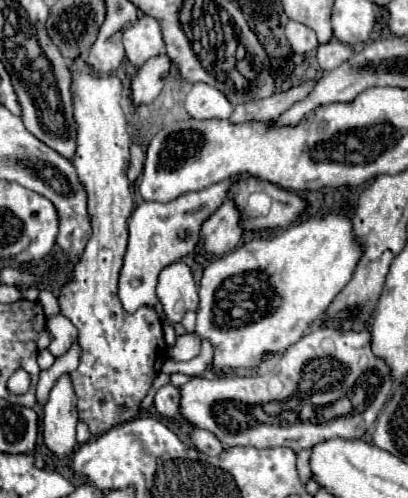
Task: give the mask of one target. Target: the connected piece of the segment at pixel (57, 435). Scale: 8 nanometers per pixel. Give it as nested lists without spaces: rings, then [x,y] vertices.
[[[63,374],[49,392],[45,402],[45,430],[43,438],[49,450],[57,456],[67,456],[73,452],[75,426],[77,426],[77,396],[73,394],[73,384],[69,382],[69,374]]]

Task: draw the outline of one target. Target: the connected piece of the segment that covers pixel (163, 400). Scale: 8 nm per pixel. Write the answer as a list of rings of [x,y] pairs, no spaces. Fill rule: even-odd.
[[[171,384],[159,388],[155,392],[155,398],[153,398],[153,406],[157,408],[157,412],[161,416],[167,416],[167,418],[177,418],[181,420],[179,416],[179,390]]]

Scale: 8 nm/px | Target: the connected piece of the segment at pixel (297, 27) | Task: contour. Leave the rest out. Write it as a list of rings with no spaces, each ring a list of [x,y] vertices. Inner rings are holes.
[[[289,20],[287,28],[285,28],[285,34],[287,34],[287,40],[289,44],[293,46],[295,52],[299,54],[305,54],[305,52],[313,52],[319,42],[317,42],[317,36],[313,34],[313,30],[309,30],[305,24],[301,22],[295,22],[295,20]]]

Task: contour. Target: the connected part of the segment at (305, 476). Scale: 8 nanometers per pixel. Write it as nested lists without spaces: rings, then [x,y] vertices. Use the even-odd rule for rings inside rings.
[[[311,448],[307,450],[301,450],[297,454],[297,470],[299,470],[299,476],[303,482],[307,482],[311,478],[311,468],[309,468],[309,458],[311,458]]]

